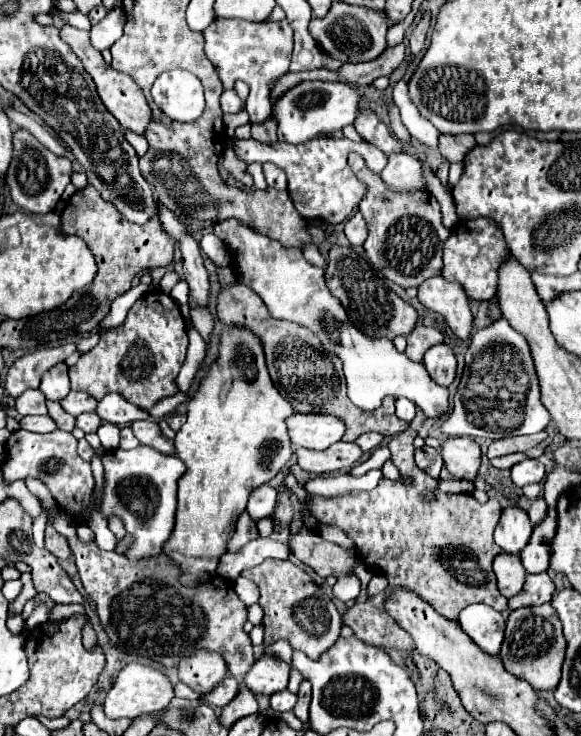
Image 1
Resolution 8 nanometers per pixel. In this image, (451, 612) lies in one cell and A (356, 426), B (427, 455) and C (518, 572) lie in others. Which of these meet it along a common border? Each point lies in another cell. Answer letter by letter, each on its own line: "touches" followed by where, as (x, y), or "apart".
A: touches (401, 431)
B: touches (422, 470)
C: touches (495, 577)

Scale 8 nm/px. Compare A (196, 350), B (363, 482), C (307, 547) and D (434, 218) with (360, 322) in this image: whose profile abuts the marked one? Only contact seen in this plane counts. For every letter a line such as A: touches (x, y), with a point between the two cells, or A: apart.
A: apart
B: apart
C: apart
D: touches (374, 266)

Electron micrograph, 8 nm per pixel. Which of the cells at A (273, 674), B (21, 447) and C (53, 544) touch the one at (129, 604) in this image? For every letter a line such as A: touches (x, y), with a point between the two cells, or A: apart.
A: touches (249, 668)
B: touches (67, 514)
C: touches (62, 536)

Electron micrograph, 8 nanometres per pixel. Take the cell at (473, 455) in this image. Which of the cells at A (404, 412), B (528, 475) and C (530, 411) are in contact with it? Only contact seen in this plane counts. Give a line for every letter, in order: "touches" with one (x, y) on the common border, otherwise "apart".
A: apart
B: apart
C: touches (462, 435)

